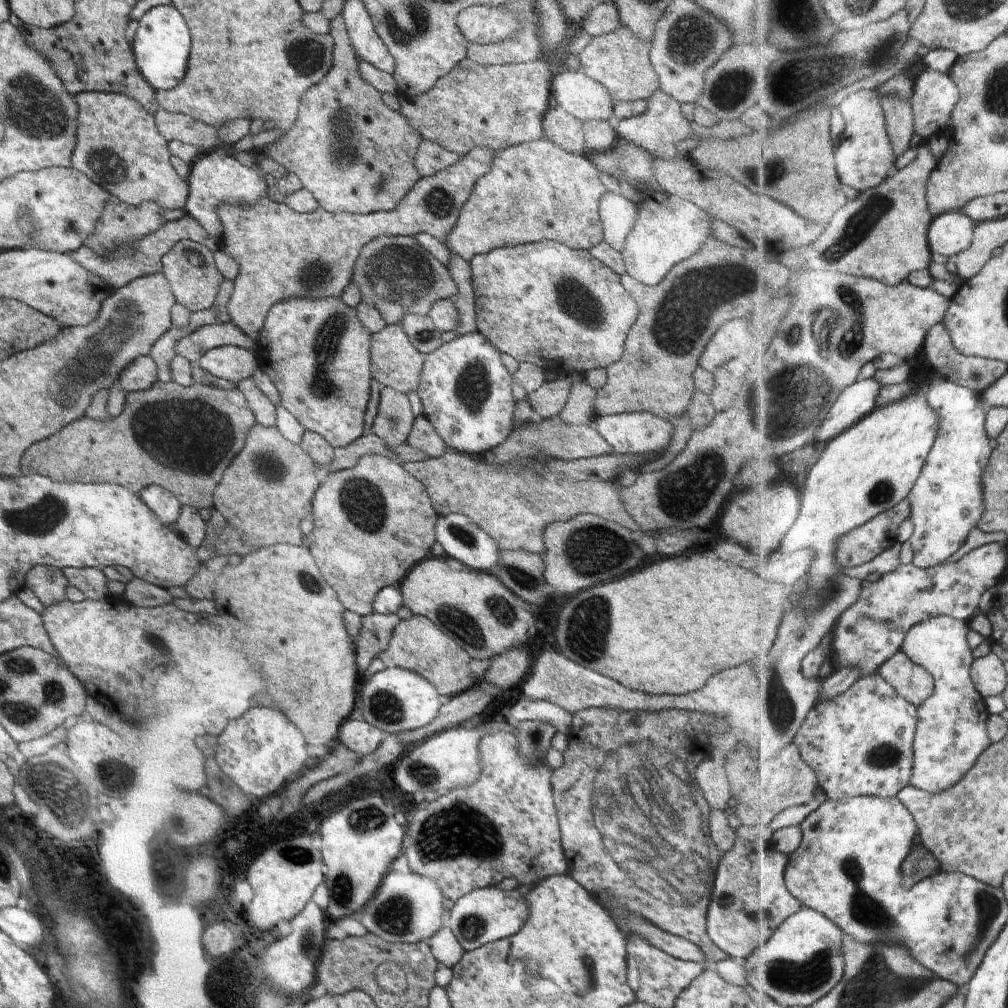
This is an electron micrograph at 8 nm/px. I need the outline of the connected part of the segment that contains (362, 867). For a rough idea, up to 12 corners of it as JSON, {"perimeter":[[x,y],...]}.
{"perimeter":[[378,796],[322,822],[332,920],[374,896],[404,830]]}

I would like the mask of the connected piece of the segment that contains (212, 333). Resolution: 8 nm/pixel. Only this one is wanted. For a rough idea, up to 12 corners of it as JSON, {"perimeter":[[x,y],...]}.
{"perimeter":[[232,322],[202,326],[172,348],[196,365],[206,352],[227,345],[253,353]]}

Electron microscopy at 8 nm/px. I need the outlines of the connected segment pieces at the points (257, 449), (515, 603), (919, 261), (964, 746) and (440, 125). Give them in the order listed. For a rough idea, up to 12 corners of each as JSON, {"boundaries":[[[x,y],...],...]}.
{"boundaries":[[[275,426],[250,428],[213,507],[260,549],[301,546],[321,486]],[[416,564],[373,613],[405,605],[471,659],[520,647],[536,618],[491,574]],[[914,162],[846,204],[796,252],[890,286],[930,269],[929,181]],[[968,622],[912,628],[937,681],[919,707],[913,786],[960,784],[994,744]],[[466,58],[399,112],[460,157],[544,137],[554,69]]]}

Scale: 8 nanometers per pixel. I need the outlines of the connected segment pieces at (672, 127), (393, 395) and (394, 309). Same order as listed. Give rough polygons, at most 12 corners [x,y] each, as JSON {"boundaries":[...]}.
{"boundaries":[[[656,90],[640,116],[607,121],[647,152],[694,138],[680,102]],[[385,387],[371,433],[407,443],[415,417],[406,394]],[[415,236],[364,244],[350,280],[387,325],[458,294]]]}

